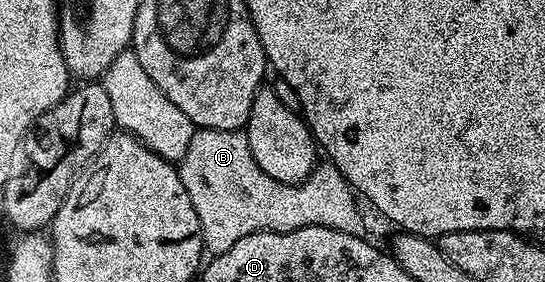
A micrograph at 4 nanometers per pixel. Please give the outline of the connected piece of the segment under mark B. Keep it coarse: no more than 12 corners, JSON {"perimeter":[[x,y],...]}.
{"perimeter":[[199,128],[177,169],[208,255],[262,230],[368,233],[330,160],[290,186],[246,133]]}

